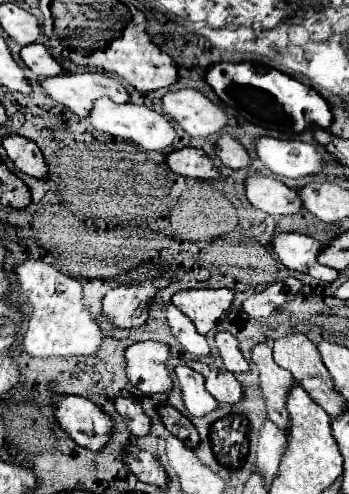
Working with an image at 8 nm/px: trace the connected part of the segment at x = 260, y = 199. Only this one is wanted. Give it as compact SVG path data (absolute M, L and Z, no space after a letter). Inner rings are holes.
M247 175L243 185L249 203L269 215L289 215L301 209L297 191L293 191L279 179L265 175Z

